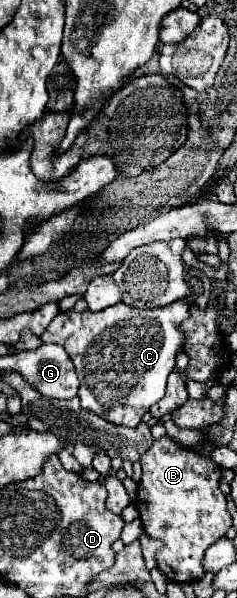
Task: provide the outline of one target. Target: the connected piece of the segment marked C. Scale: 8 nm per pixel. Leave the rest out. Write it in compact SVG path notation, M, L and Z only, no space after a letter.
M185 278L189 296L161 308L133 308L123 302L101 312L63 312L53 318L41 336L42 342L55 342L65 348L79 376L81 406L101 418L137 426L141 416L165 394L167 376L175 368L177 352L185 350L185 332L181 324L191 316L193 282Z

